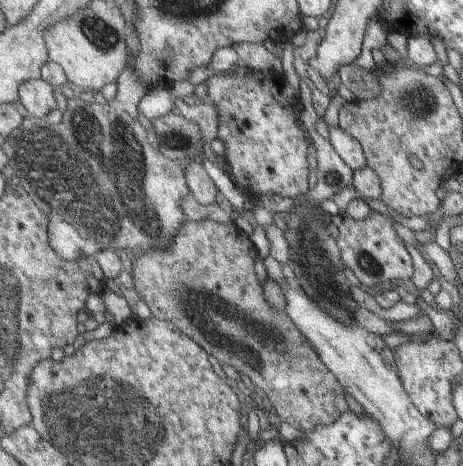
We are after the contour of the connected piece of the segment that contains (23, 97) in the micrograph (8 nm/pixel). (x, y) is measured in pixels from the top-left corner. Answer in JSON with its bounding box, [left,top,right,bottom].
[18,79,56,119]

